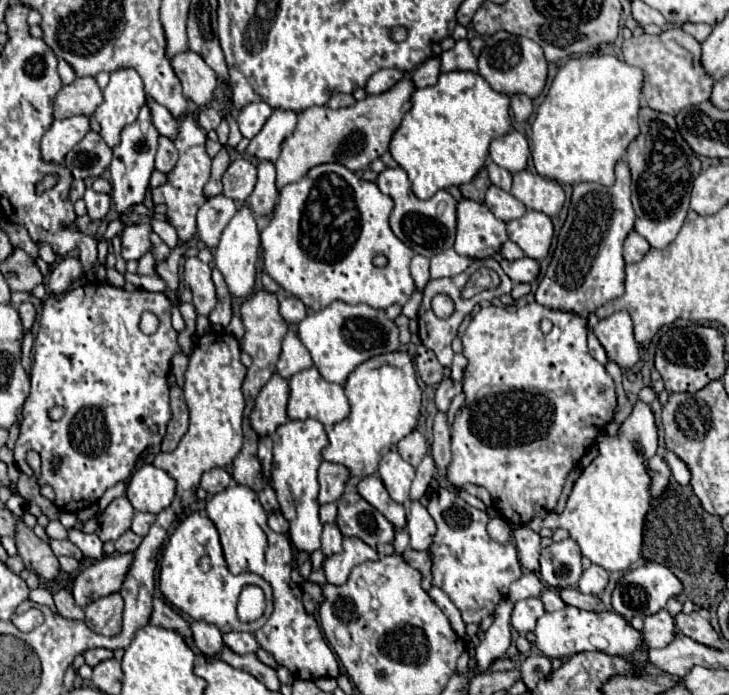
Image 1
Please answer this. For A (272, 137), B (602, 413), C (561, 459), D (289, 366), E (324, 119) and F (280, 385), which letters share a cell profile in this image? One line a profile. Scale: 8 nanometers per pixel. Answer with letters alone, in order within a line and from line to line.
A
B C
D
E
F

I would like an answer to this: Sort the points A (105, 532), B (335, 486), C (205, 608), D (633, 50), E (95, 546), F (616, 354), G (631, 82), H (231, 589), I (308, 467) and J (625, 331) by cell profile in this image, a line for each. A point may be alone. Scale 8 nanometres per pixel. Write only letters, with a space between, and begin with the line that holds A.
A
B
C H
D
E
F J
G
I

